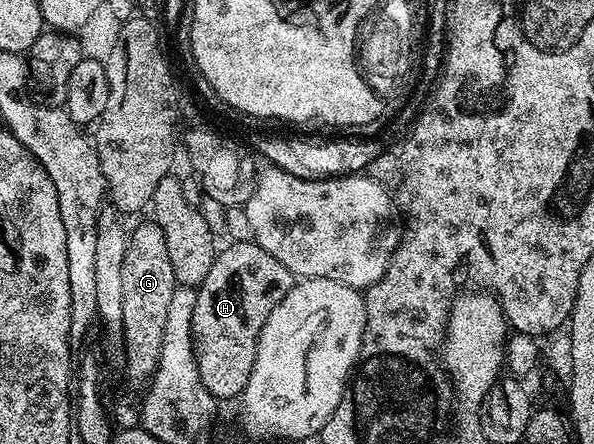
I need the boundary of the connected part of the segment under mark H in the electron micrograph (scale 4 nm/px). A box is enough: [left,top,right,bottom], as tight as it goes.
[192,240,296,401]

